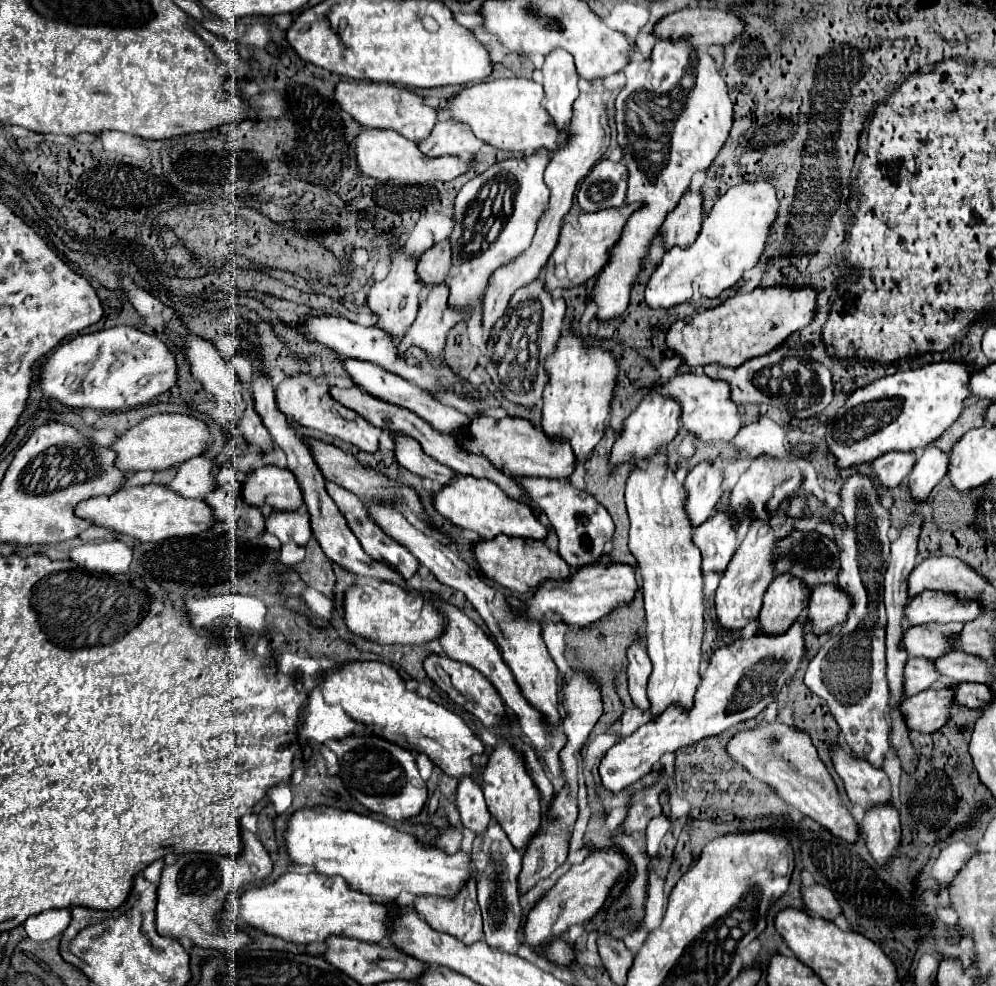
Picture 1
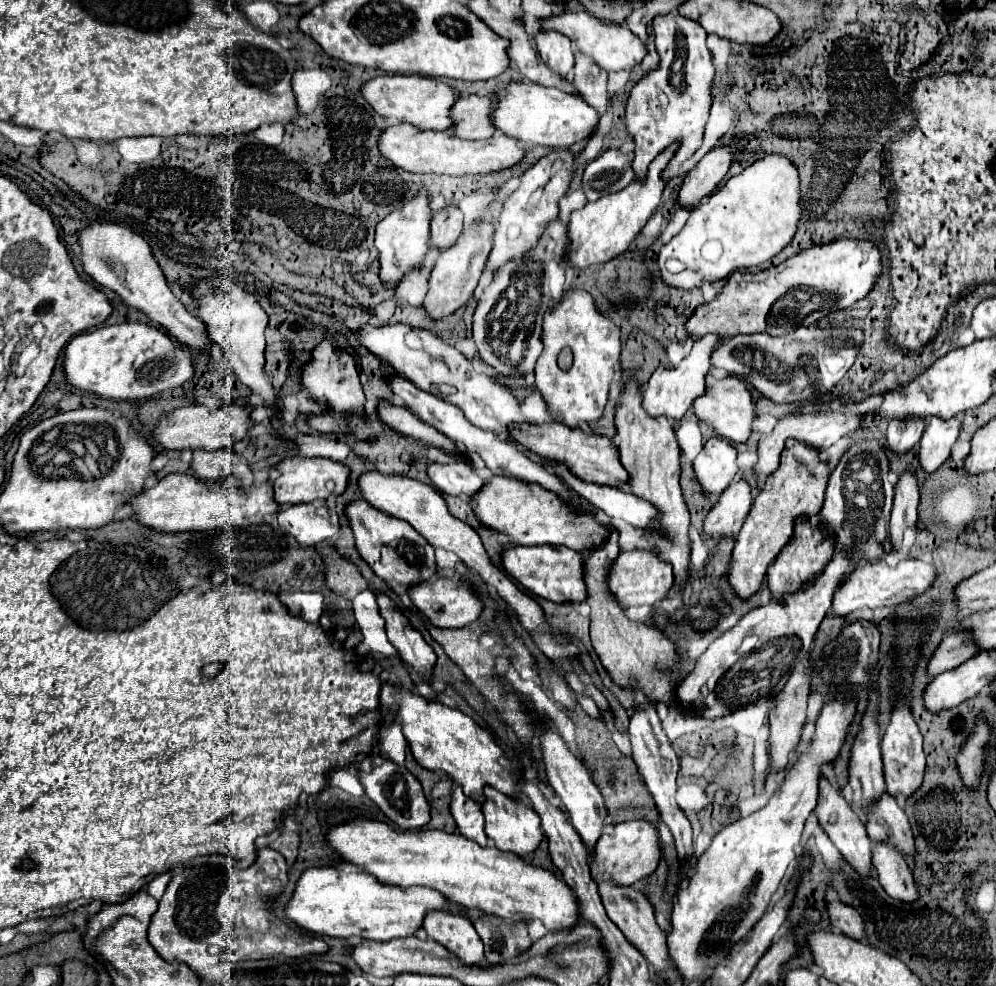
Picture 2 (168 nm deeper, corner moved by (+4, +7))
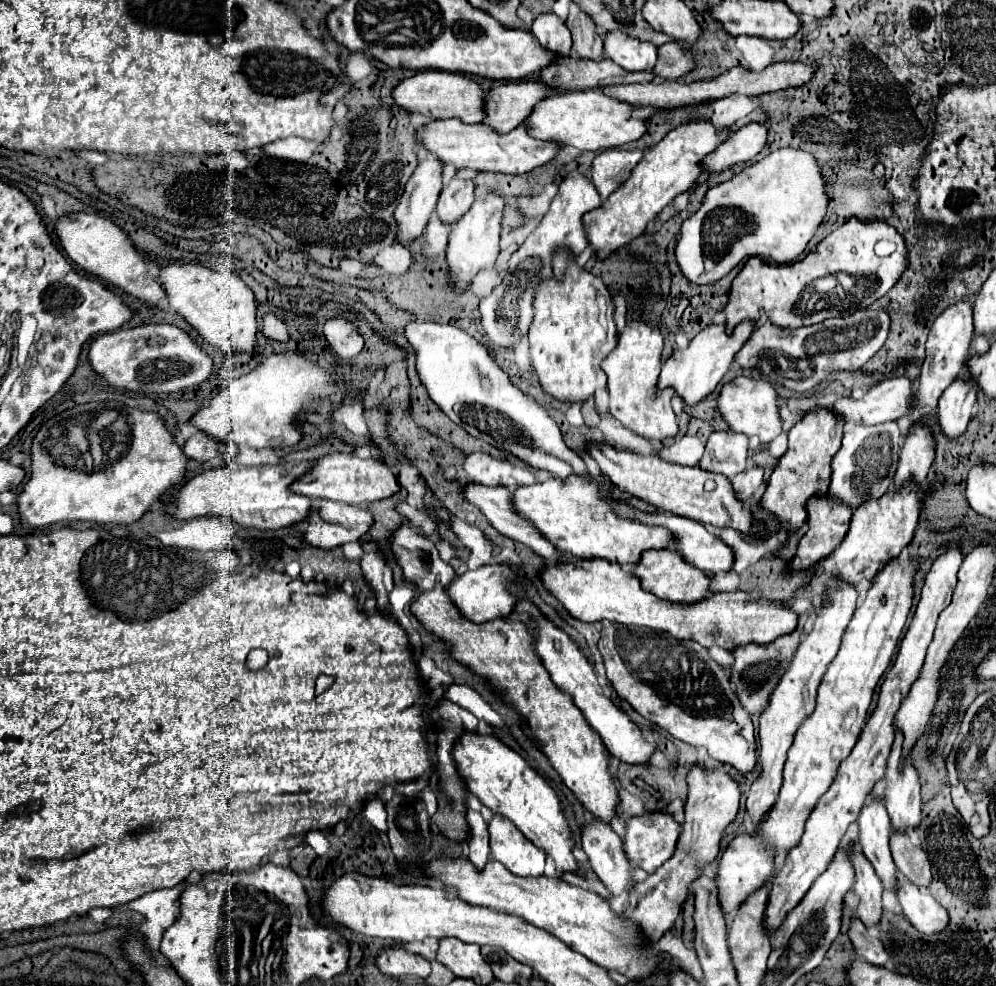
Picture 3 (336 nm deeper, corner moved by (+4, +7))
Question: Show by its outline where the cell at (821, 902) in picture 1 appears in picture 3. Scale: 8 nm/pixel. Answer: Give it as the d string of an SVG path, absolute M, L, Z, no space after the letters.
M858 918L852 920L852 928L848 934L850 934L850 940L860 958L864 958L872 966L886 966L888 954L886 954L882 942L878 938L874 938Z

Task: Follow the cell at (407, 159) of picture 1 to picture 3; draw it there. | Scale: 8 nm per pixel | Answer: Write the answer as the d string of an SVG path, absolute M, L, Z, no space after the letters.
M458 118L436 120L424 126L422 146L434 152L444 164L454 164L456 168L474 168L480 172L504 172L504 174L526 174L546 162L554 160L560 146L552 140L536 140L528 134L526 124L510 130L508 134L498 134L488 124L464 124Z

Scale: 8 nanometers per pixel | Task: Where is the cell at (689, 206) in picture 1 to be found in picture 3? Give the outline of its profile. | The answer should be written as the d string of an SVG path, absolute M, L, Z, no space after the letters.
M750 122L730 134L710 156L704 160L704 170L718 174L738 162L752 160L764 146L768 138L768 128L762 122Z

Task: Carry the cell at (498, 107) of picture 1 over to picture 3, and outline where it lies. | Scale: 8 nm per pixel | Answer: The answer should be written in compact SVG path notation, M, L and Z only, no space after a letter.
M564 92L550 96L528 116L530 134L542 140L554 140L562 146L574 146L578 150L608 150L628 142L634 142L646 134L646 122L632 116L634 106L618 102L602 92Z

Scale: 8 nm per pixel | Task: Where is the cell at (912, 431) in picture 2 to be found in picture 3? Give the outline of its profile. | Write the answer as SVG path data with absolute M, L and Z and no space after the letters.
M960 300L956 304L950 304L942 314L936 316L936 320L930 326L930 334L926 340L926 360L922 364L922 374L918 378L918 392L916 392L916 410L924 406L936 408L940 394L946 390L946 386L958 376L958 372L964 368L964 360L970 350L970 340L974 334L972 326L972 300Z

